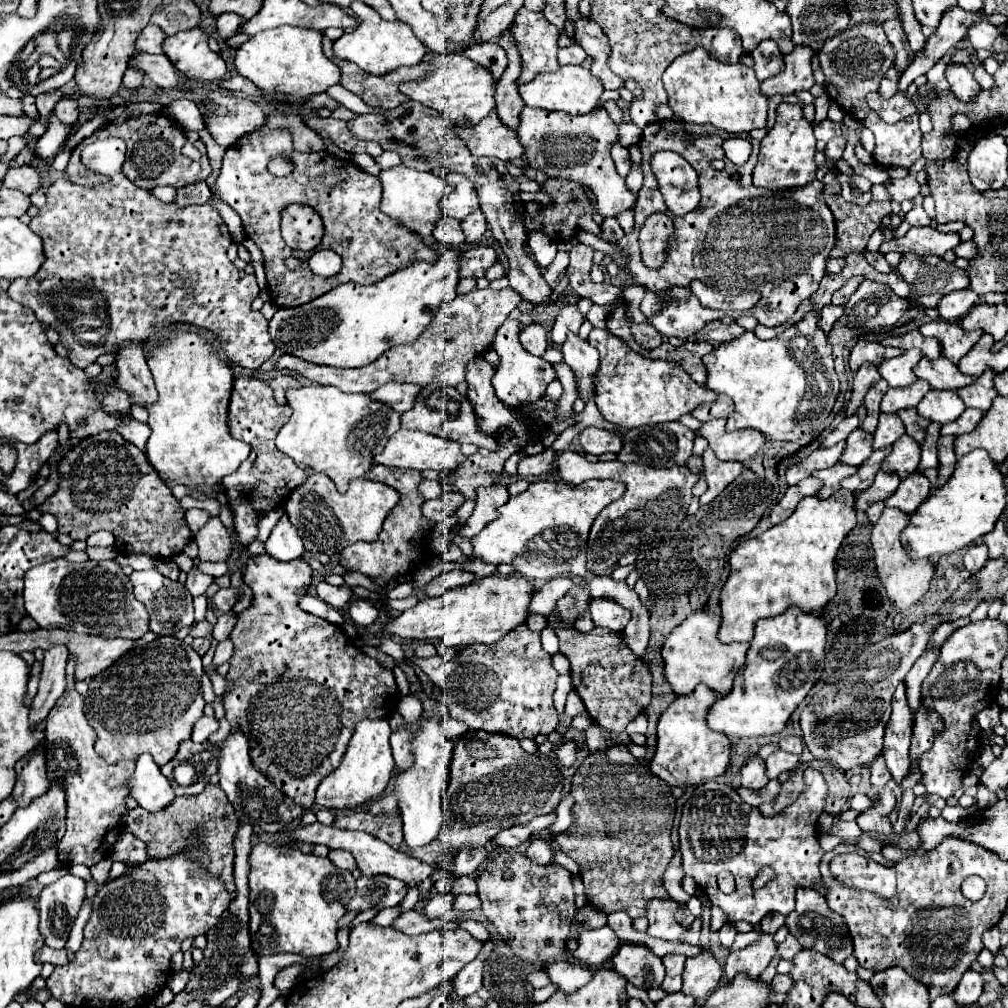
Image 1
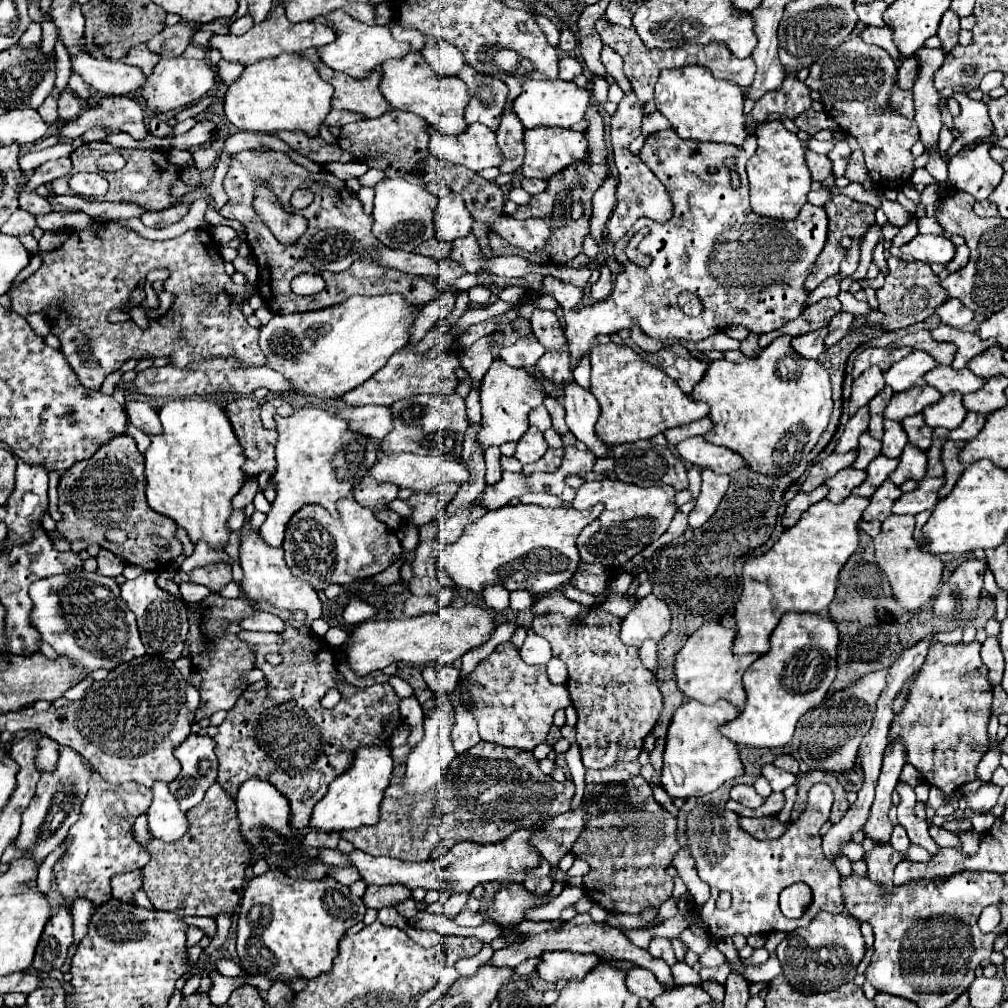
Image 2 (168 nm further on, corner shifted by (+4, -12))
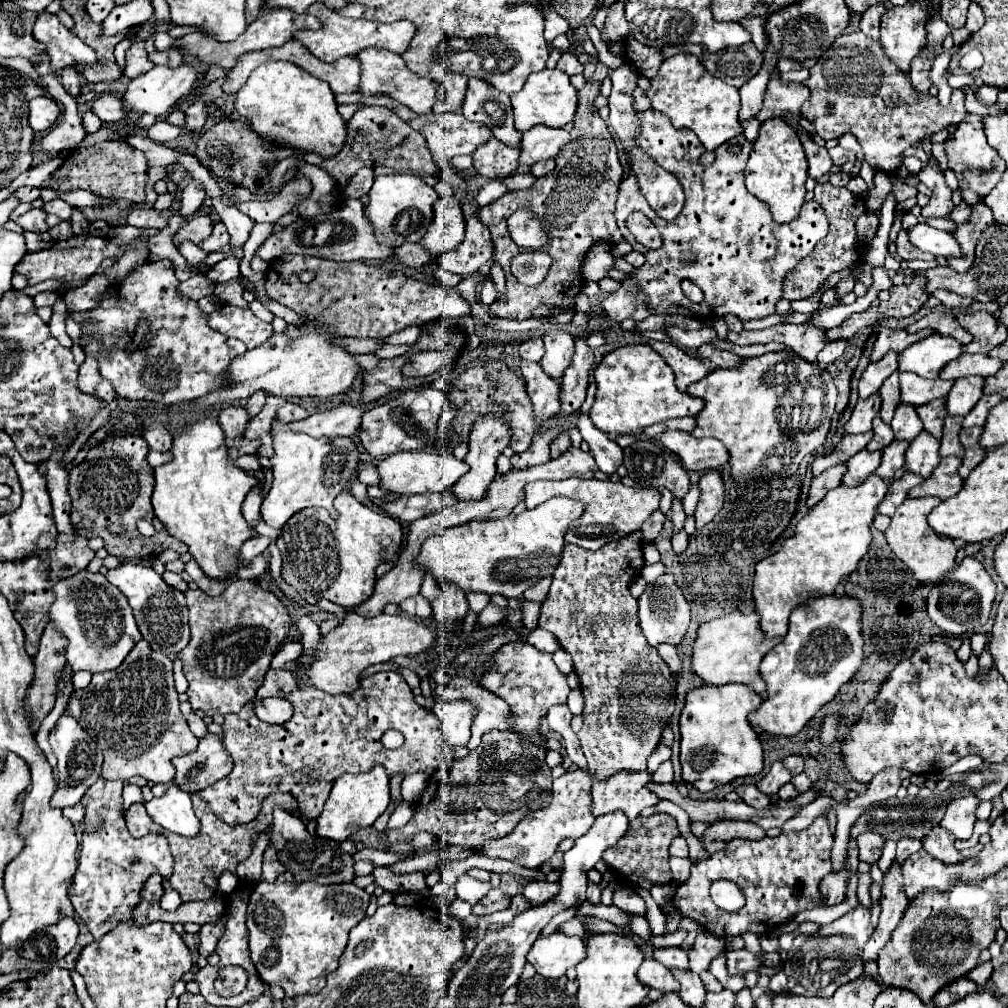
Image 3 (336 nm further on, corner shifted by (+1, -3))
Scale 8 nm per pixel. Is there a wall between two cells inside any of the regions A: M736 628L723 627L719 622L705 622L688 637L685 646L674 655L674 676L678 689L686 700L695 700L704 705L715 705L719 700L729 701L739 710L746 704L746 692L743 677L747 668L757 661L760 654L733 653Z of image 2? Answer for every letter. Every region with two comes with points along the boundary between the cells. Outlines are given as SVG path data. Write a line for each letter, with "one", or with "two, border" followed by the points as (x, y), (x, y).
A: one

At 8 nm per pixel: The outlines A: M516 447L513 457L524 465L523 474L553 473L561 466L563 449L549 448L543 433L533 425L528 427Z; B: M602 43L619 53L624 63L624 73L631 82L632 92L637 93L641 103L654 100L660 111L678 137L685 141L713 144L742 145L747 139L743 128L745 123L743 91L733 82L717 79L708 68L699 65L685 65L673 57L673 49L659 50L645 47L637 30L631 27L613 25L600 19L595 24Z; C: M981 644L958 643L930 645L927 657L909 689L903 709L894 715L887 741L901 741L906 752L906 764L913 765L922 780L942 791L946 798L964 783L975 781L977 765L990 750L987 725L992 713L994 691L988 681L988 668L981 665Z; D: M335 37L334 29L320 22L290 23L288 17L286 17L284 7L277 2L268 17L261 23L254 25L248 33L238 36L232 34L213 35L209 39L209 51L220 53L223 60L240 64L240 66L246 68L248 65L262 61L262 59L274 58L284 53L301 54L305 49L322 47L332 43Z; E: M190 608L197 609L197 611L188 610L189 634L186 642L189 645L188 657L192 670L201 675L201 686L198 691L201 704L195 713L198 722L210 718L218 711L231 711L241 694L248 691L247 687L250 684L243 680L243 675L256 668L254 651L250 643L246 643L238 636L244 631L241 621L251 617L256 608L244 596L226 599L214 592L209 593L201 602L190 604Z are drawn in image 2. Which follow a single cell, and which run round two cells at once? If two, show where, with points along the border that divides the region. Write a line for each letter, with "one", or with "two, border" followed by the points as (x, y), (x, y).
A: two, border (548, 447), (539, 460), (534, 460), (524, 465)
B: two, border (673, 69), (663, 68), (659, 72), (653, 88), (654, 99)
C: one
D: one
E: one

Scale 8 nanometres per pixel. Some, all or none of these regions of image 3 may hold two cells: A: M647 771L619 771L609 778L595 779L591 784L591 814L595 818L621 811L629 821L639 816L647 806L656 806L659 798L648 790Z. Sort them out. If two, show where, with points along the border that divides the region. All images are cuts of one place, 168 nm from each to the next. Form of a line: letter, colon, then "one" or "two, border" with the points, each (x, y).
A: one

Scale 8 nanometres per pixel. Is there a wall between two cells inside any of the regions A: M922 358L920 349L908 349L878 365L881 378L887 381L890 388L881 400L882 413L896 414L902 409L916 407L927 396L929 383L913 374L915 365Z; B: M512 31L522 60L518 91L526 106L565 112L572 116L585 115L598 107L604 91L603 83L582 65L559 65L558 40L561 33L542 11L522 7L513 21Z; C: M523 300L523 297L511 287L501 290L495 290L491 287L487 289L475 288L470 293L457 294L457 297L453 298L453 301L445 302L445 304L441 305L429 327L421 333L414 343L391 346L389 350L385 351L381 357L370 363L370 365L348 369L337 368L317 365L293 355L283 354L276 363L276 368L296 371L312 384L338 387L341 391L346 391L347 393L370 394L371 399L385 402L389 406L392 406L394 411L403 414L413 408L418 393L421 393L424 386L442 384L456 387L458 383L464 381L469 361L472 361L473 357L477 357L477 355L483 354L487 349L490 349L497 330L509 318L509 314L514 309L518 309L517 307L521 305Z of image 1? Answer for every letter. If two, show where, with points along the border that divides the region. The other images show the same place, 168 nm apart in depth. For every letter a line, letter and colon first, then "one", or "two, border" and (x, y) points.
A: two, border (918, 380), (907, 386), (890, 388)
B: two, border (560, 66), (552, 71), (540, 72), (531, 80), (518, 85)
C: two, border (423, 386), (420, 383), (390, 381), (378, 387), (370, 394)

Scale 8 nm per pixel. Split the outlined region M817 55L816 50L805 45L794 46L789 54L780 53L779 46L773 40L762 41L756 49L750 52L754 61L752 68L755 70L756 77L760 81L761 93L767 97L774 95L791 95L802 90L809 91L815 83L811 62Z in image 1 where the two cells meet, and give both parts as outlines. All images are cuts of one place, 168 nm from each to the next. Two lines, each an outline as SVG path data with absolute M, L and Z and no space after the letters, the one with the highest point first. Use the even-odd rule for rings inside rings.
M773 40L762 41L756 49L750 52L754 61L752 68L760 82L777 75L783 67L783 54L780 53L779 46Z
M805 45L794 46L789 54L783 55L783 67L770 79L760 82L761 93L767 97L791 95L802 90L809 91L815 83L811 62L816 50Z

